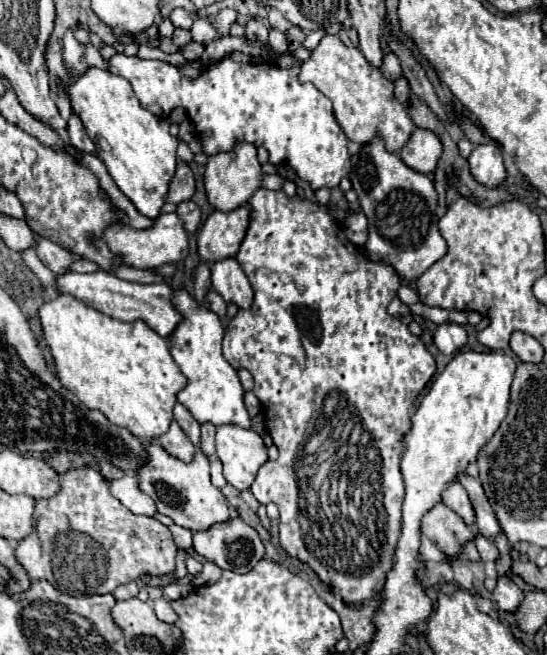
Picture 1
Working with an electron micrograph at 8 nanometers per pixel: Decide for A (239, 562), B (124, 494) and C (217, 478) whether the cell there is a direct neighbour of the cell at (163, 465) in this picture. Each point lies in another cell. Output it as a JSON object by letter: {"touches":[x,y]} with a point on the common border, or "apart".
{"A":{"touches":[211,525]},"B":{"touches":[144,492]},"C":{"touches":[209,475]}}

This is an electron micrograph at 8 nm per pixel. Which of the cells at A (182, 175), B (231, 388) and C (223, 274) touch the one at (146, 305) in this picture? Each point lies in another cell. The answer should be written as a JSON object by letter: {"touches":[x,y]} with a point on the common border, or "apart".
{"A":"apart","B":{"touches":[178,313]},"C":"apart"}

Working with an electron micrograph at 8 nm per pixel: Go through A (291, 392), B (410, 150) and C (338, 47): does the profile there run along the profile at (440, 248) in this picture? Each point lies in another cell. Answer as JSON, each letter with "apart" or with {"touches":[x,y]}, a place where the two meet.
{"A":{"touches":[382,261]},"B":{"touches":[411,167]},"C":{"touches":[384,141]}}

